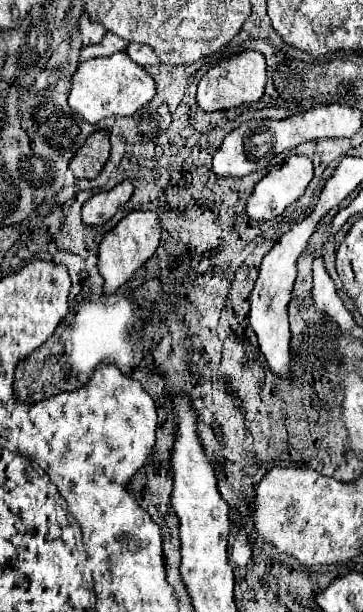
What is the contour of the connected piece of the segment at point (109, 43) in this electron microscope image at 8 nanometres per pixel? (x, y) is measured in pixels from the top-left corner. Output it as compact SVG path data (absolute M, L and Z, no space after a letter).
M105 34L105 38L99 44L93 46L85 46L81 50L81 60L89 60L89 58L99 58L99 56L111 56L115 52L125 50L129 42L125 42L123 38L117 38L117 34Z

